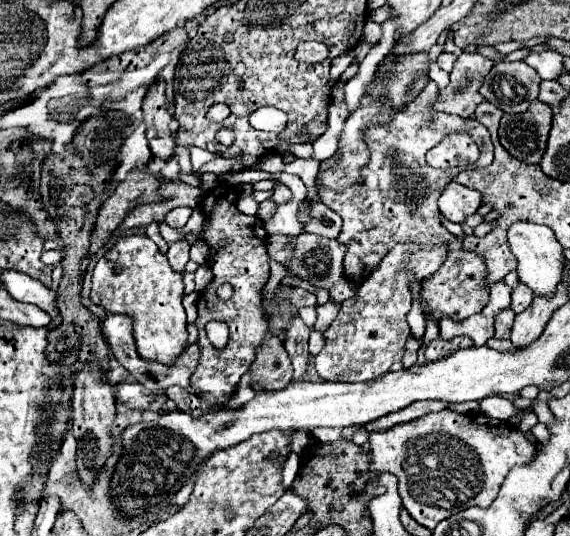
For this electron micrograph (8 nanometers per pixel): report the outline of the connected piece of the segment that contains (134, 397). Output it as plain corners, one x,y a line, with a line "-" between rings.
118,383
114,385
116,391
116,403
124,405
128,409
138,409
138,411
160,411
160,407
164,405
166,397
164,395
156,395
144,387
140,387
138,383
128,385
128,383

